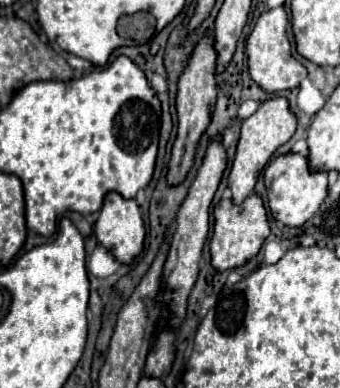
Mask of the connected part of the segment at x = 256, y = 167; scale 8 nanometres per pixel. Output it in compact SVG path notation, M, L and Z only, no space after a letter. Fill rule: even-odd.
M272 97L272 99L264 101L262 107L242 123L236 157L232 163L230 177L228 177L234 203L242 203L254 191L254 185L256 185L258 175L262 173L264 165L274 155L274 151L294 135L296 125L298 125L296 115L290 111L290 103L286 97Z

